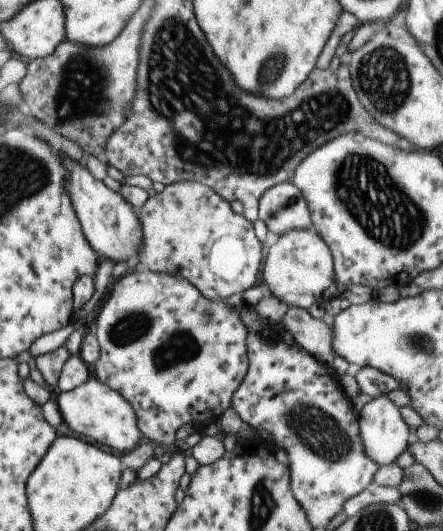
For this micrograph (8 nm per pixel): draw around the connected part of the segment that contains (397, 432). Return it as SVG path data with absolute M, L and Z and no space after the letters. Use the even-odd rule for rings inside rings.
M387 394L374 397L366 403L357 413L357 421L364 455L368 455L368 459L372 459L376 465L389 465L395 462L408 447L408 427L400 417L398 407L392 403L392 399L388 399Z

